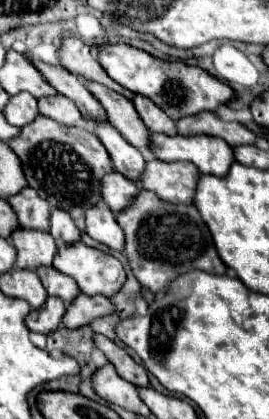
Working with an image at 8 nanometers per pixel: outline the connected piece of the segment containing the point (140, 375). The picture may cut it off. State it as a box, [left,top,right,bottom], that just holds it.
[93,334,149,386]

